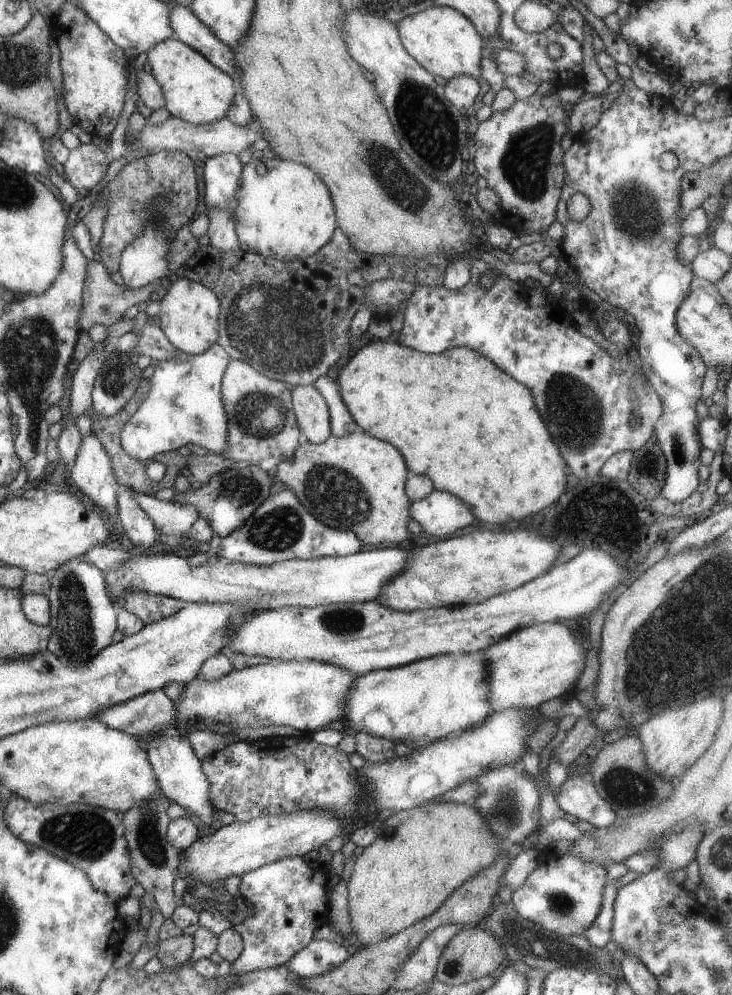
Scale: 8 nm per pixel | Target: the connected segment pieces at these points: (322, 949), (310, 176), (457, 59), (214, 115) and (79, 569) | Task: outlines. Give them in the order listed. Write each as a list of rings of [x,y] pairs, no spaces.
[[[311,939],[283,965],[301,978],[316,977],[339,966],[349,956],[340,940]]]
[[[274,155],[251,158],[242,166],[232,214],[242,251],[277,256],[280,261],[311,256],[329,240],[336,227],[334,206],[325,183],[301,163]]]
[[[434,6],[404,16],[395,24],[403,48],[429,74],[449,80],[452,76],[467,75],[473,78],[481,76],[481,42],[471,21],[458,10],[449,7]]]
[[[175,38],[154,44],[146,55],[147,70],[159,83],[164,107],[171,116],[194,125],[210,123],[225,116],[228,104],[238,89],[230,76],[216,69],[201,54]]]
[[[81,556],[73,557],[49,572],[48,581],[50,585],[45,595],[50,604],[50,637],[46,649],[58,656],[63,664],[75,666],[86,663],[102,648],[111,644],[111,635],[116,629],[117,606],[106,591],[103,571],[83,561]]]

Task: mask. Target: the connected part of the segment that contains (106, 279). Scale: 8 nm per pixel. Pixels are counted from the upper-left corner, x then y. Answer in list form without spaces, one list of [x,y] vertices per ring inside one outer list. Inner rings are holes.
[[[94,259],[88,260],[84,278],[84,289],[82,290],[82,303],[79,307],[77,317],[79,330],[86,331],[95,323],[102,324],[103,326],[113,324],[115,320],[119,320],[123,317],[123,313],[127,308],[138,302],[147,300],[153,290],[157,288],[160,281],[160,279],[152,280],[145,286],[136,289],[127,289],[125,286],[119,286],[111,280],[101,261],[95,261]],[[103,310],[105,310],[105,312],[103,312]]]

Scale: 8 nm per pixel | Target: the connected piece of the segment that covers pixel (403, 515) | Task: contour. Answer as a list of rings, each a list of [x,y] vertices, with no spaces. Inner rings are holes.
[[[362,431],[349,433],[344,437],[329,435],[322,443],[309,441],[297,445],[290,457],[276,465],[273,482],[279,481],[297,497],[317,522],[337,530],[353,532],[365,546],[376,544],[397,546],[407,538],[407,518],[410,517],[411,501],[404,491],[409,472],[401,453],[388,442],[373,438]]]

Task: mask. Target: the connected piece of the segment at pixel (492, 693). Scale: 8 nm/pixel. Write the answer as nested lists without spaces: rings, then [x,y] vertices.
[[[544,622],[535,623],[528,627],[523,627],[510,632],[503,639],[499,639],[495,644],[485,647],[481,652],[486,660],[486,679],[489,676],[488,703],[493,713],[523,707],[535,709],[538,704],[546,700],[562,696],[574,688],[577,678],[584,667],[584,658],[587,648],[578,642],[574,625],[565,622]]]

